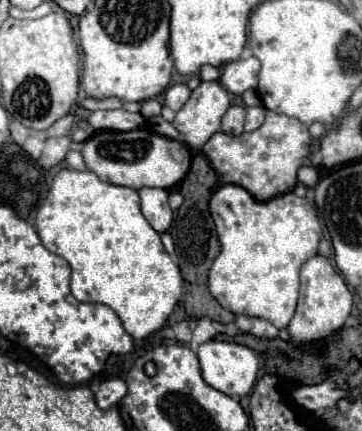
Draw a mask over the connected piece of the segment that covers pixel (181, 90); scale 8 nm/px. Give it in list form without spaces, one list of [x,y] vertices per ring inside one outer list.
[[[177,84],[177,86],[171,86],[171,88],[167,90],[167,94],[165,94],[165,104],[167,104],[173,112],[177,112],[177,110],[189,100],[189,96],[191,96],[191,88],[189,88],[187,84]]]

